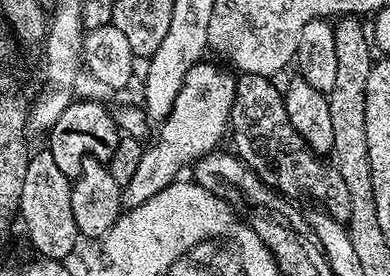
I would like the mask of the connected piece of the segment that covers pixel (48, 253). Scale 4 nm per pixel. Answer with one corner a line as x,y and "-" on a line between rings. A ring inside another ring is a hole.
47,149
33,154
23,179
23,190
19,218
24,218
24,227
28,230
28,239
36,250
37,256
45,259
67,260
77,250
76,239
81,238
78,225
74,225
74,213
70,209
72,180
58,169
54,157

